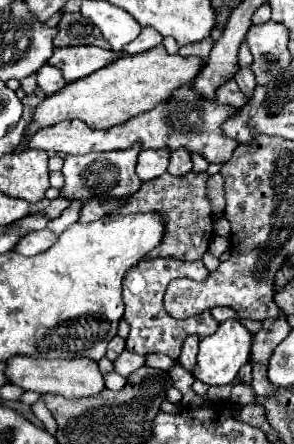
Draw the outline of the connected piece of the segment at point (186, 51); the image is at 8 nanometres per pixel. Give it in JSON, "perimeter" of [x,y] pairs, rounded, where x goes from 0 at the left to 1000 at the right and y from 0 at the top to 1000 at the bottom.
{"perimeter":[[[718,77],[697,95],[670,95],[656,104],[616,104],[609,108],[609,122],[616,126],[677,126],[677,131],[697,135],[711,126],[718,108],[724,108],[724,95],[731,95],[731,77]]]}

